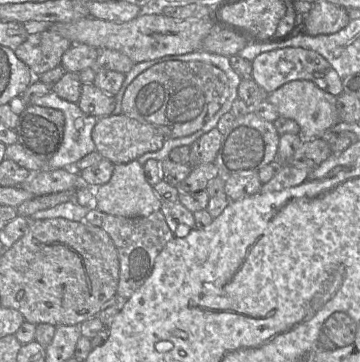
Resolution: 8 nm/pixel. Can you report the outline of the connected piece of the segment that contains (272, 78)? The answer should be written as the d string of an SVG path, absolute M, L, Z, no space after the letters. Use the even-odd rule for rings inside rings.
M287 47L260 53L252 61L251 77L267 94L294 80L311 81L319 89L335 97L343 93L342 79L328 60L314 50L301 47Z

